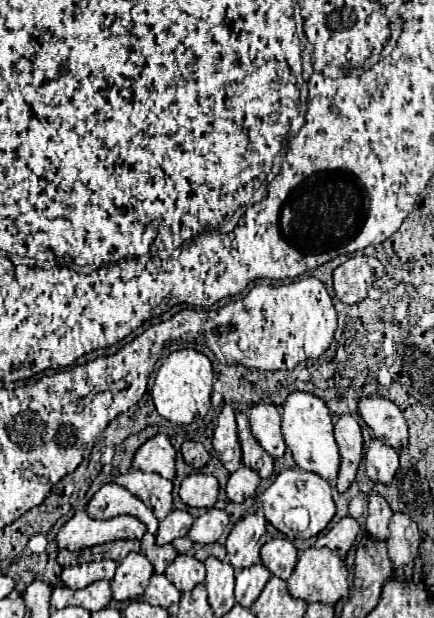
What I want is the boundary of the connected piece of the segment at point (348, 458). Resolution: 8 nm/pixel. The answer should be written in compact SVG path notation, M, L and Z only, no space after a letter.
M342 415L334 425L334 437L340 447L340 471L336 487L340 493L344 493L352 485L362 459L362 431L358 421L352 415Z

